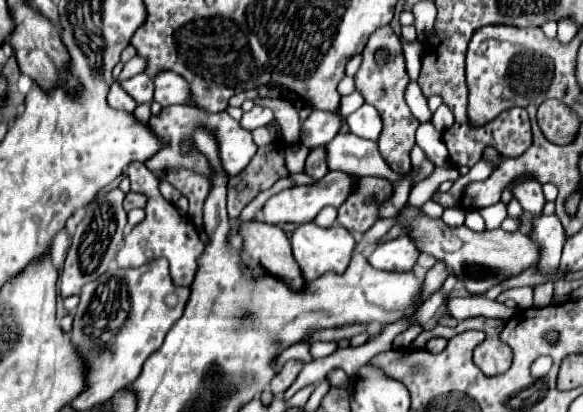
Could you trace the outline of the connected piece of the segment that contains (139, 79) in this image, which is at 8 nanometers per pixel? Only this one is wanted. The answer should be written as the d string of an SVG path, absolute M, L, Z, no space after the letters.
M139 73L139 75L123 81L121 87L137 101L137 105L149 103L153 99L153 81L145 73Z

